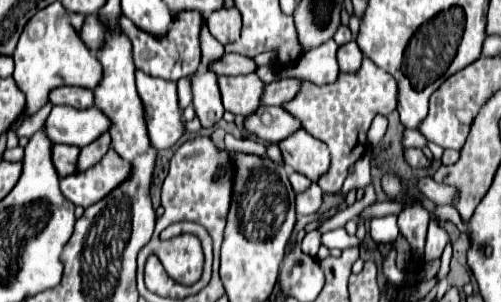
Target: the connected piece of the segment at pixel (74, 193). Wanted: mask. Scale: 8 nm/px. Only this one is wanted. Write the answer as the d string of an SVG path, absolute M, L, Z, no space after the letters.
M113 149L101 159L99 165L83 171L73 173L61 179L63 195L81 207L89 207L101 201L111 189L115 189L125 177L129 177L129 163L125 163Z

